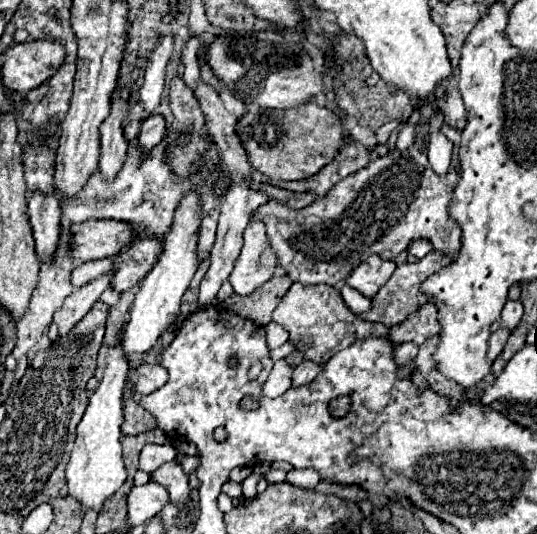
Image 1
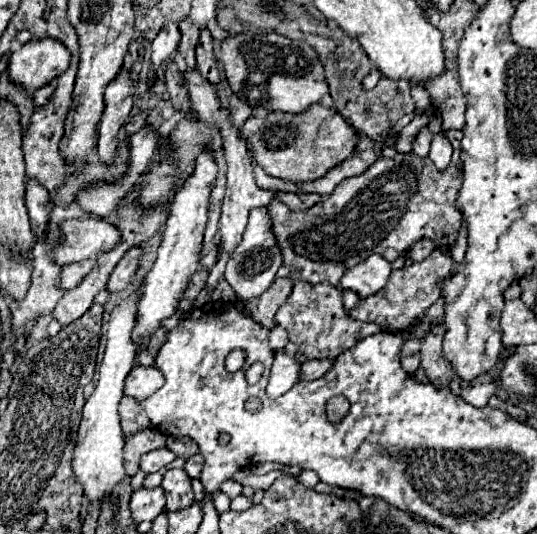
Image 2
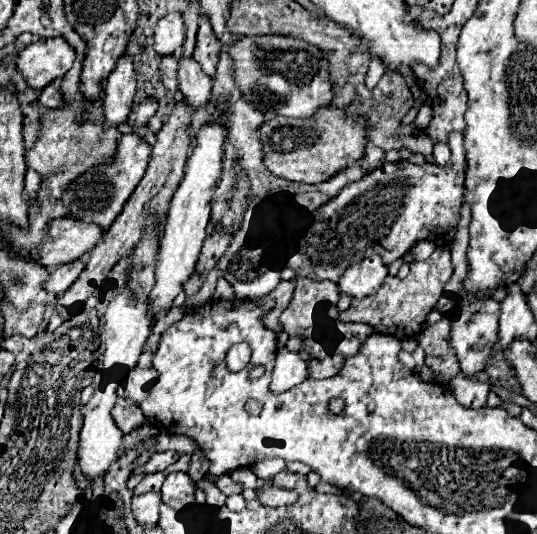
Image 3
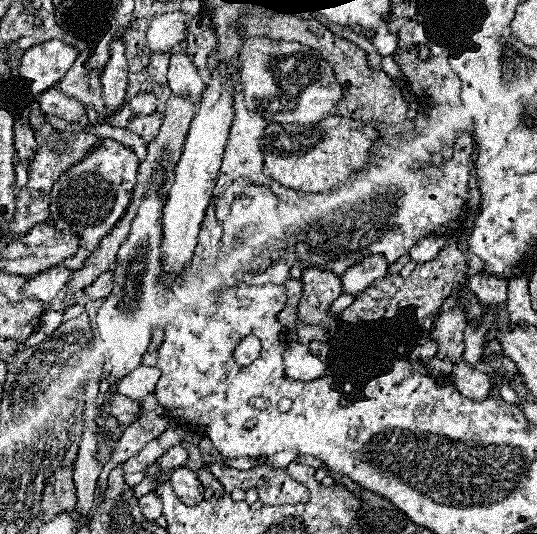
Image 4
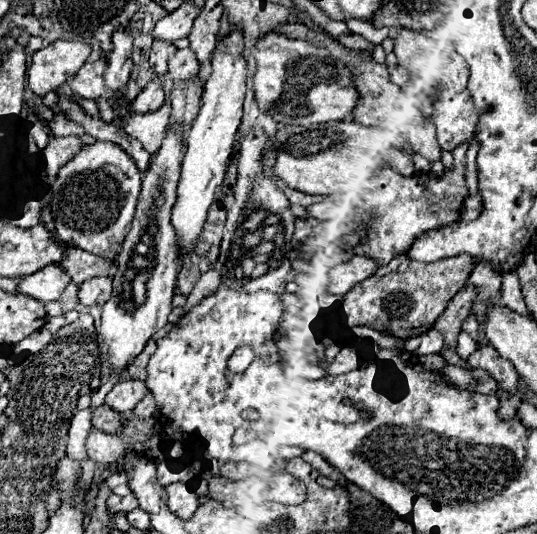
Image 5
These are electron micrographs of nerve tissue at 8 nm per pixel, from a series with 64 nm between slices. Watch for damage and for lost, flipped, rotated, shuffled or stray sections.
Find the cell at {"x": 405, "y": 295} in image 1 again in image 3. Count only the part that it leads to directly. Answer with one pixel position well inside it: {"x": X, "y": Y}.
{"x": 399, "y": 308}

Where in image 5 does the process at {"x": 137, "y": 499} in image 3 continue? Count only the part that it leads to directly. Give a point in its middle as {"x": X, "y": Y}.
{"x": 139, "y": 519}

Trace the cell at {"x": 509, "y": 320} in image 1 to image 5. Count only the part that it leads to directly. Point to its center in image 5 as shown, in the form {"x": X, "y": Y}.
{"x": 512, "y": 297}

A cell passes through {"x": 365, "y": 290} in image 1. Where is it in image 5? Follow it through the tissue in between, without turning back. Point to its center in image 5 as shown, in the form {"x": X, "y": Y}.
{"x": 349, "y": 274}

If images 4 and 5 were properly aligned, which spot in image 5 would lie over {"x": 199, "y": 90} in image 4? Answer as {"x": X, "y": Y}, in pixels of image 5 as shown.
{"x": 204, "y": 91}

